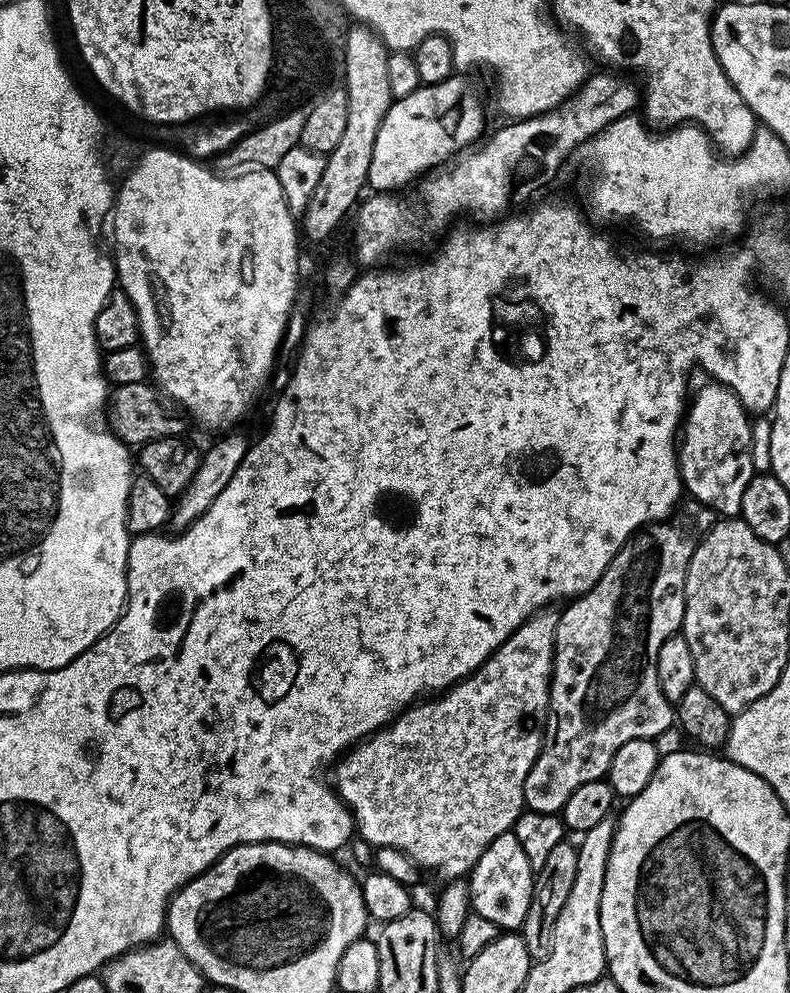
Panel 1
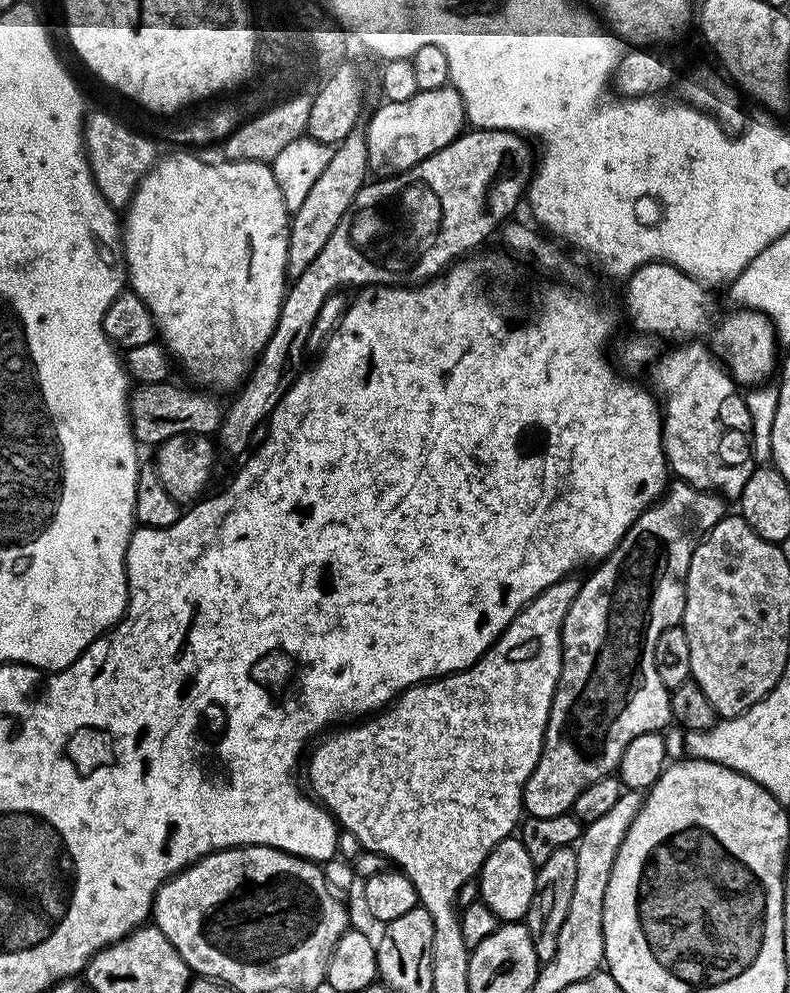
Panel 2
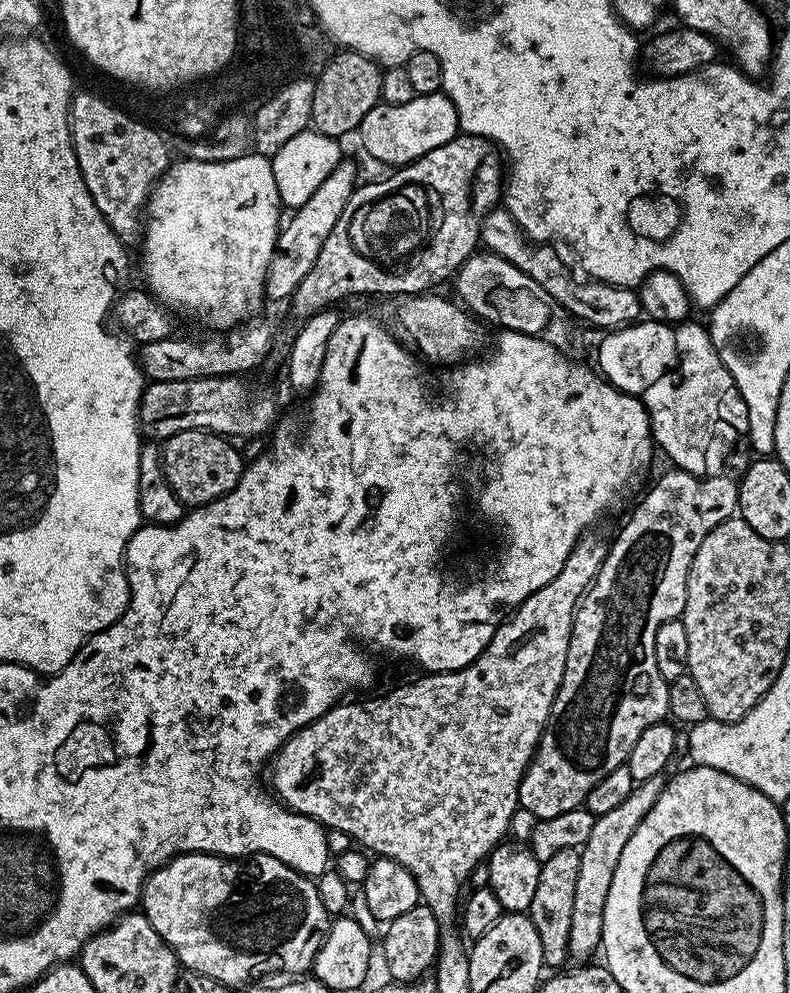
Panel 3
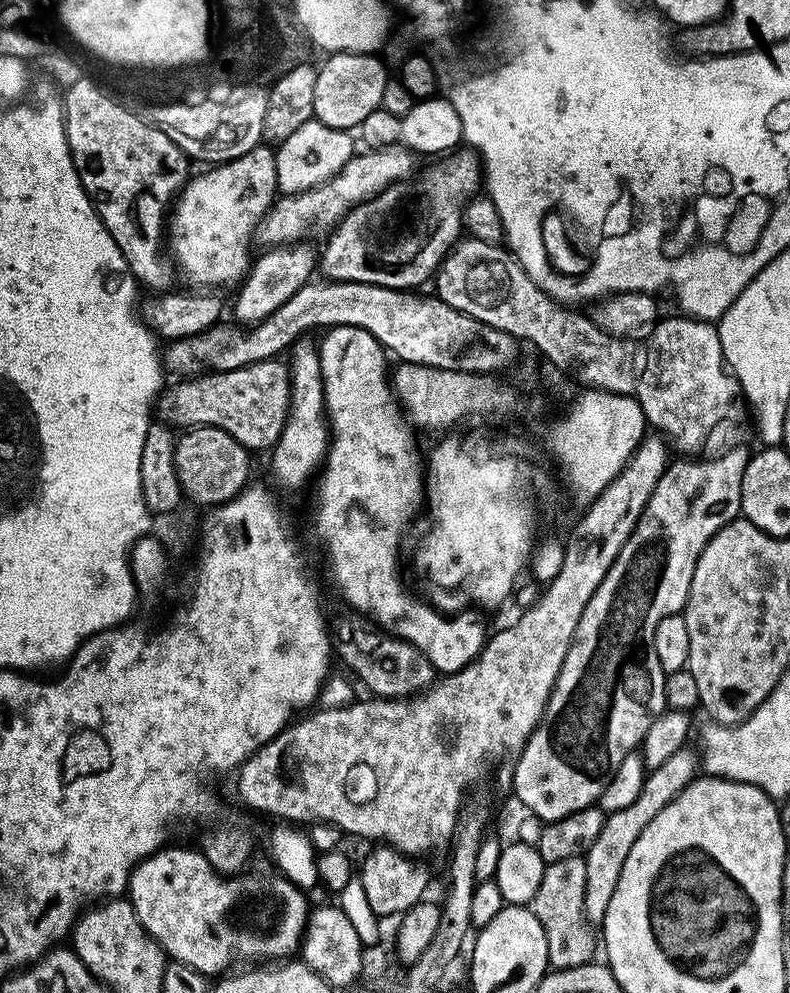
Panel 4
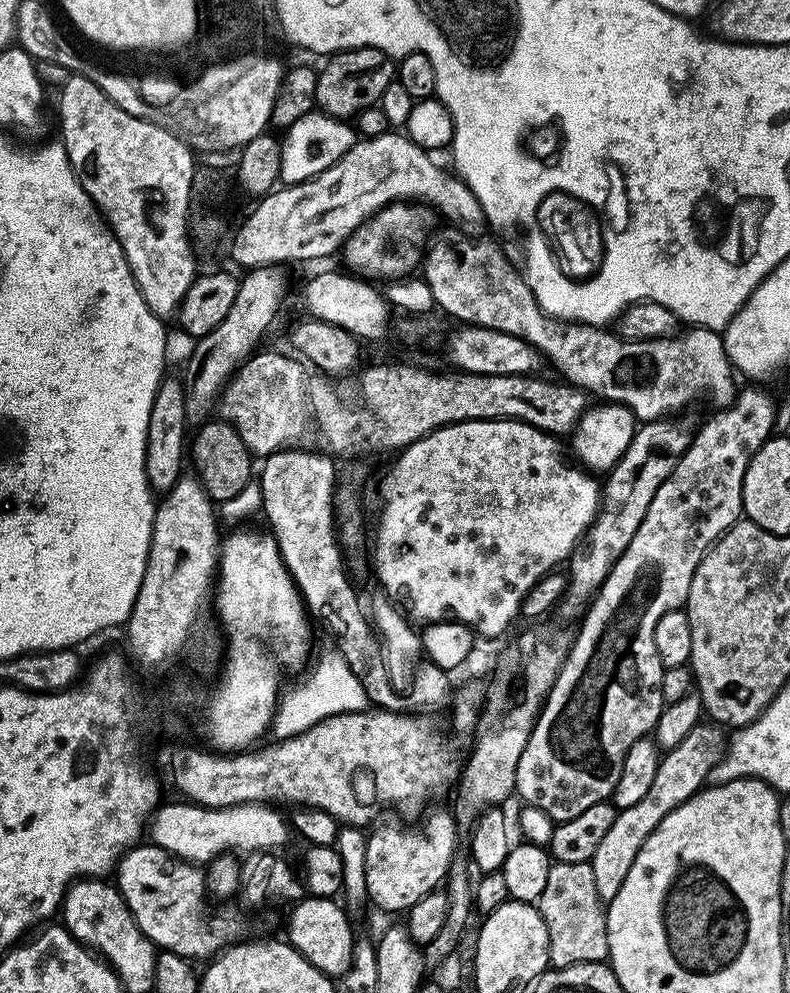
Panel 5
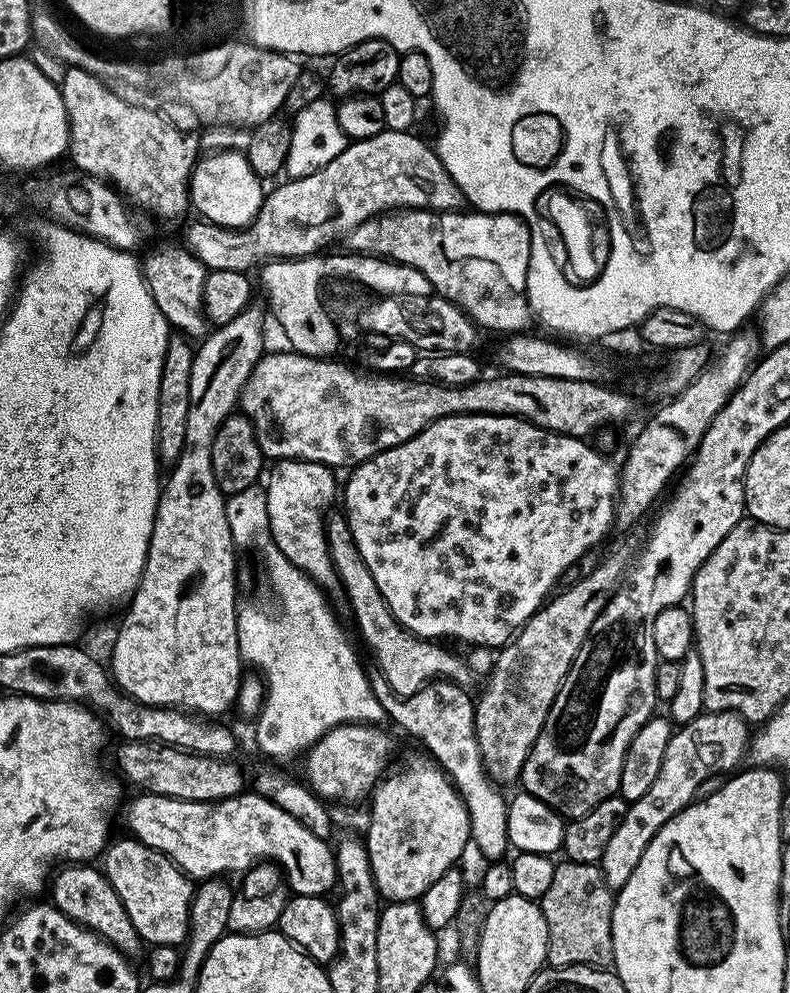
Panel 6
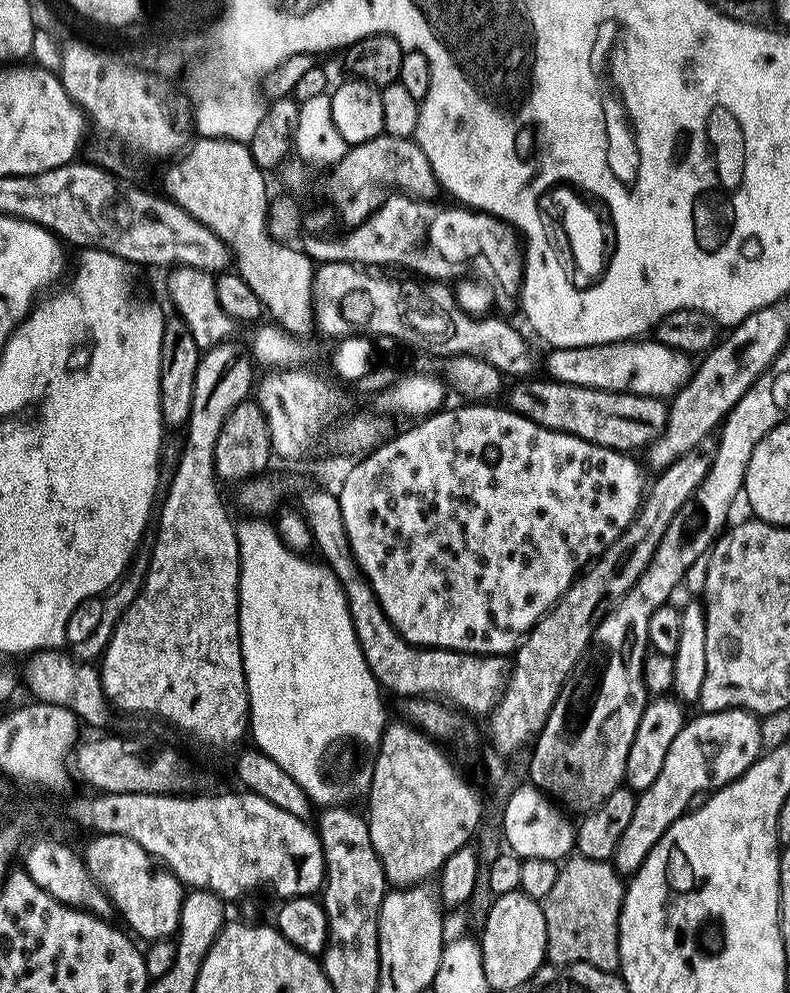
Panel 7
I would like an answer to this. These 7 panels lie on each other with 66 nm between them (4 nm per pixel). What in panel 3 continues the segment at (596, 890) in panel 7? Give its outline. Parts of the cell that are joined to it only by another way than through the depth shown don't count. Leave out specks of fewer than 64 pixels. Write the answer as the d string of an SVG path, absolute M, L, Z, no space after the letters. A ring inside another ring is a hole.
M575 848L562 850L540 865L538 886L534 890L534 902L530 902L527 915L534 922L534 930L538 930L538 938L542 941L542 958L545 965L552 970L565 967L564 960L569 959L568 943L570 942L570 914L574 911L574 889L578 882L579 851Z

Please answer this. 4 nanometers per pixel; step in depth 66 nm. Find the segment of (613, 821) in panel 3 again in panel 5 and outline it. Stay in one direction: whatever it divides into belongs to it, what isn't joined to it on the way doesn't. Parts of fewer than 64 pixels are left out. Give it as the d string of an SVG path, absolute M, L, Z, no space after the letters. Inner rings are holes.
M701 722L678 742L678 746L667 749L661 755L658 774L654 774L654 782L650 785L650 794L646 798L634 802L634 806L626 806L616 813L614 826L602 838L598 850L594 850L594 858L590 861L594 870L594 882L598 890L598 898L609 902L618 894L626 874L630 871L638 850L642 850L642 842L650 838L650 834L666 818L666 814L673 812L682 802L686 802L701 788L705 787L707 776L713 775L718 761L724 757L726 751L726 732L723 727L713 726L711 723Z

